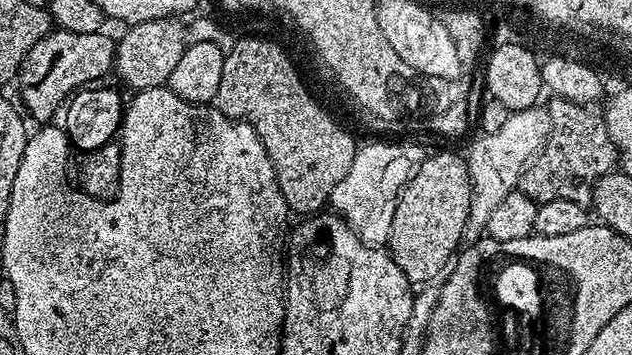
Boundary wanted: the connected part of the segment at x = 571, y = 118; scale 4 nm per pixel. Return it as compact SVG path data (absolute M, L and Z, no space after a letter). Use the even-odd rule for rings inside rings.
M554 96L552 100L547 105L550 127L545 146L526 168L519 185L520 192L538 203L568 197L580 181L596 179L602 173L610 172L615 165L615 150L604 120L584 105L576 105L559 96Z

